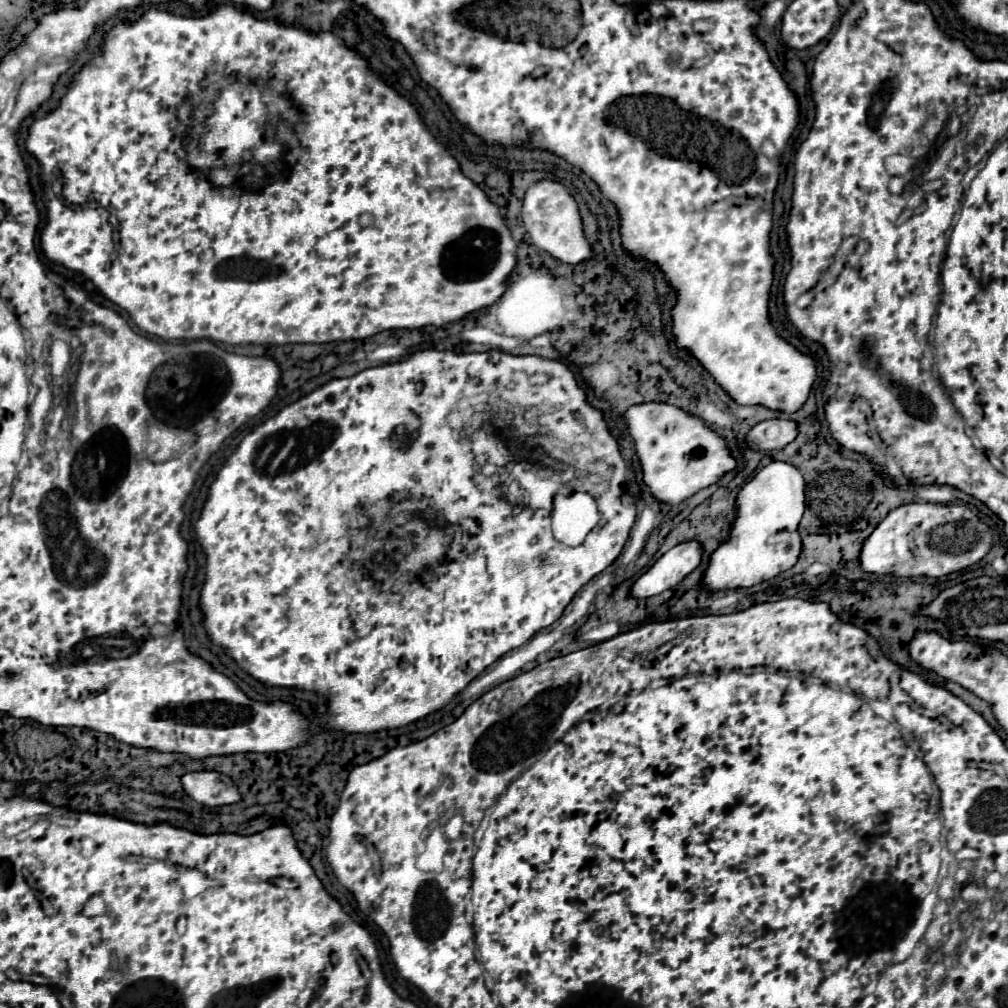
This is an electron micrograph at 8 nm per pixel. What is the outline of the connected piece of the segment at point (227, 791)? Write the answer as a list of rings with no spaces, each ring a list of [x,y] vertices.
[[[198,771],[182,775],[184,791],[198,803],[208,807],[236,803],[240,793],[228,775],[218,771]]]

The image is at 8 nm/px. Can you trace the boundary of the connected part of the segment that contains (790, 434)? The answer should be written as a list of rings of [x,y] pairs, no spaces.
[[[768,419],[752,427],[746,441],[756,451],[782,449],[798,435],[798,425],[788,419]]]

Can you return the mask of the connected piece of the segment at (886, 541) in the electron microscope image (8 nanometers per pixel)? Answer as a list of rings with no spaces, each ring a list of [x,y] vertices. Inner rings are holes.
[[[906,503],[886,519],[864,541],[860,565],[868,573],[898,577],[944,577],[980,561],[992,549],[992,529],[982,523],[966,505]]]

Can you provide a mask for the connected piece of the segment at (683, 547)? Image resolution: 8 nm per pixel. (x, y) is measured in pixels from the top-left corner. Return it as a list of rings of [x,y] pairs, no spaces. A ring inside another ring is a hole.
[[[686,541],[672,547],[632,585],[632,597],[652,597],[678,585],[700,565],[702,553],[700,541]]]

